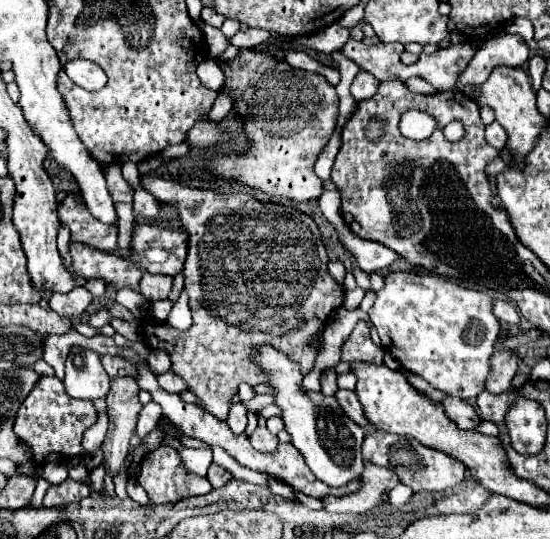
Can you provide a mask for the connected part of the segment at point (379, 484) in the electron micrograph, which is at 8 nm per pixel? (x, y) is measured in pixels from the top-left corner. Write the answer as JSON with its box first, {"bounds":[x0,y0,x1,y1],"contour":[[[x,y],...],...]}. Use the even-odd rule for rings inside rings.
{"bounds":[323,462,399,514],"contour":[[[365,462],[363,488],[353,496],[327,496],[323,498],[325,510],[331,514],[363,514],[381,504],[383,492],[393,490],[399,484],[397,474],[391,468],[381,468],[377,464]]]}

